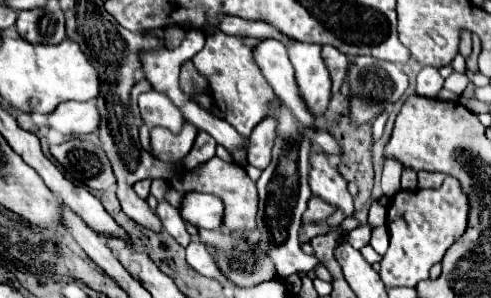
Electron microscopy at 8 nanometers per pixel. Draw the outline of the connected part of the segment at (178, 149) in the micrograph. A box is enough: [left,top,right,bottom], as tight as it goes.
[151,122,199,162]

